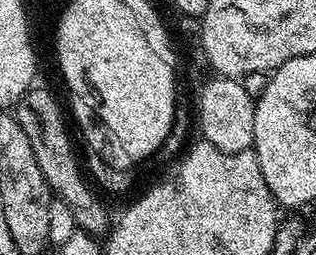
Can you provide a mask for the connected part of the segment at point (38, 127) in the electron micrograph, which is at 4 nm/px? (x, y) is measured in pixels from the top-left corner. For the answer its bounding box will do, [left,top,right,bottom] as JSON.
[16,87,112,238]

